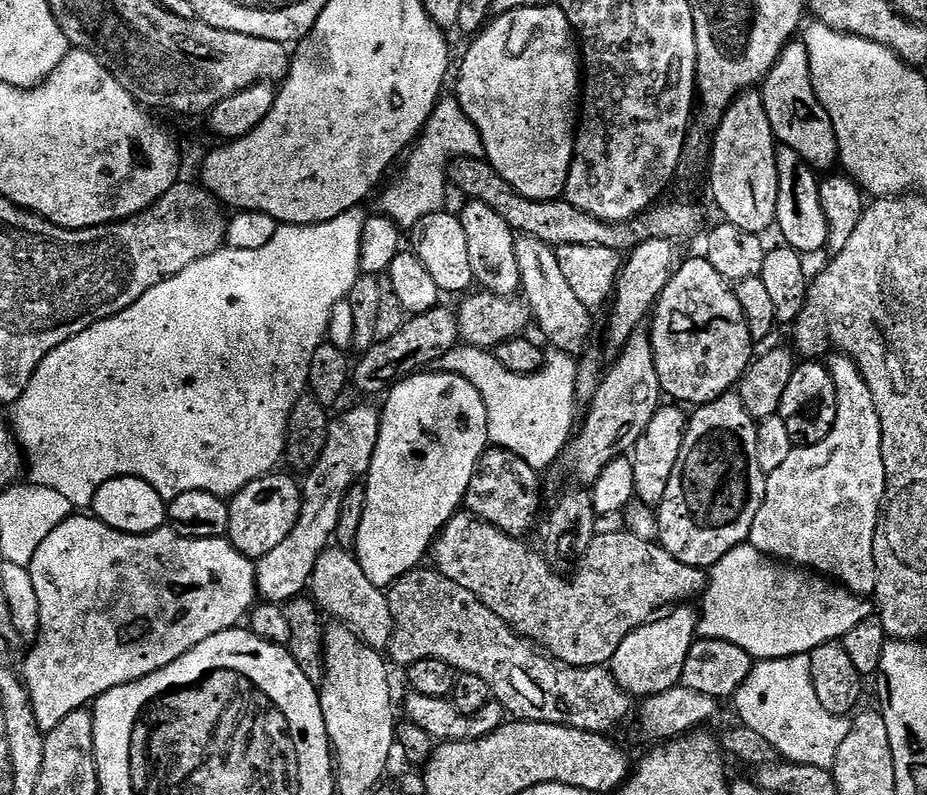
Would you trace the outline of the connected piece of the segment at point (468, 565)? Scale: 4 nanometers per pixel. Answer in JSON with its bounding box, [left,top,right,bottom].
[434,510,709,668]

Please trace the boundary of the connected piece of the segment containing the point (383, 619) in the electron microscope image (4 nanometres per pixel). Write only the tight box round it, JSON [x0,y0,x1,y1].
[310,546,394,649]

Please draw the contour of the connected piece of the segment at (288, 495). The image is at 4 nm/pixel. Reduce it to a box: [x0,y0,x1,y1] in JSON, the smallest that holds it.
[226,475,301,562]

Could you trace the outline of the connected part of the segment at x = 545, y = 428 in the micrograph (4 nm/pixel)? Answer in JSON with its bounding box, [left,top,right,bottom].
[434,342,578,470]

